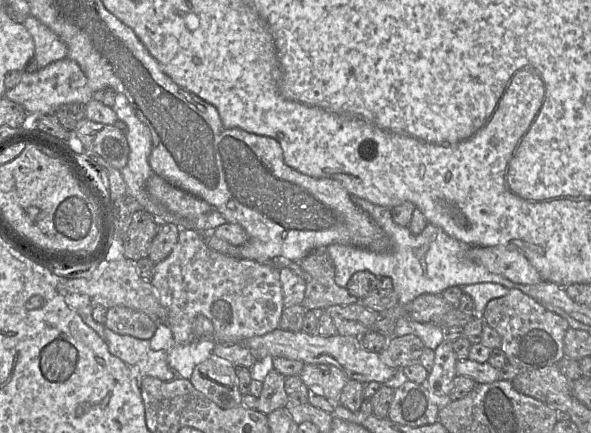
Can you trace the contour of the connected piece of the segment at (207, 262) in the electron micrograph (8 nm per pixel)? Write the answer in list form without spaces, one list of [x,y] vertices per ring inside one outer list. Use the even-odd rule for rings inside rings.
[[[179,229],[171,253],[155,263],[150,283],[167,311],[166,325],[175,344],[196,340],[193,320],[198,315],[211,321],[216,344],[235,344],[279,328],[285,308],[278,268],[272,264],[221,254],[206,245],[202,233],[192,229]]]

